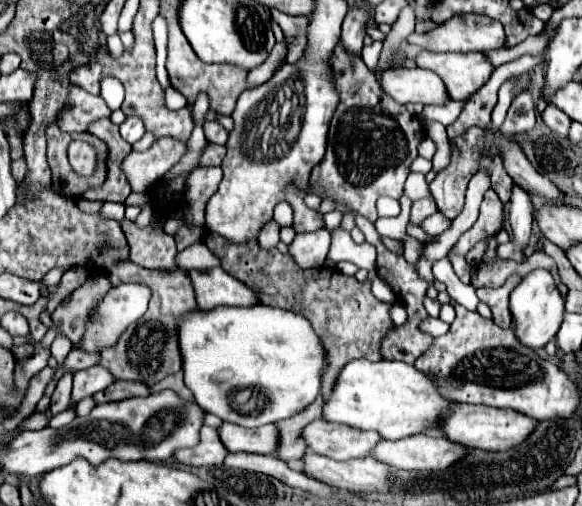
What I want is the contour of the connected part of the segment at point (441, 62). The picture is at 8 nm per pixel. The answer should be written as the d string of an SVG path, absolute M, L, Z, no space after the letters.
M421 51L415 59L417 67L425 67L435 71L443 83L445 89L449 93L451 99L467 99L471 97L481 85L485 85L493 73L493 65L487 61L487 57L483 53L471 51L471 53L431 53L431 51Z

